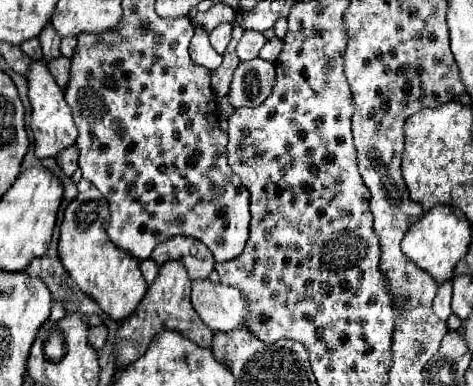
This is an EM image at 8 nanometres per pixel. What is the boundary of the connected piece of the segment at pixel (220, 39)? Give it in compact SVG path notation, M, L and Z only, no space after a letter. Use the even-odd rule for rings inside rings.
M220 23L214 31L210 31L210 45L218 53L224 53L228 43L230 43L230 33L232 33L232 25L230 23Z

